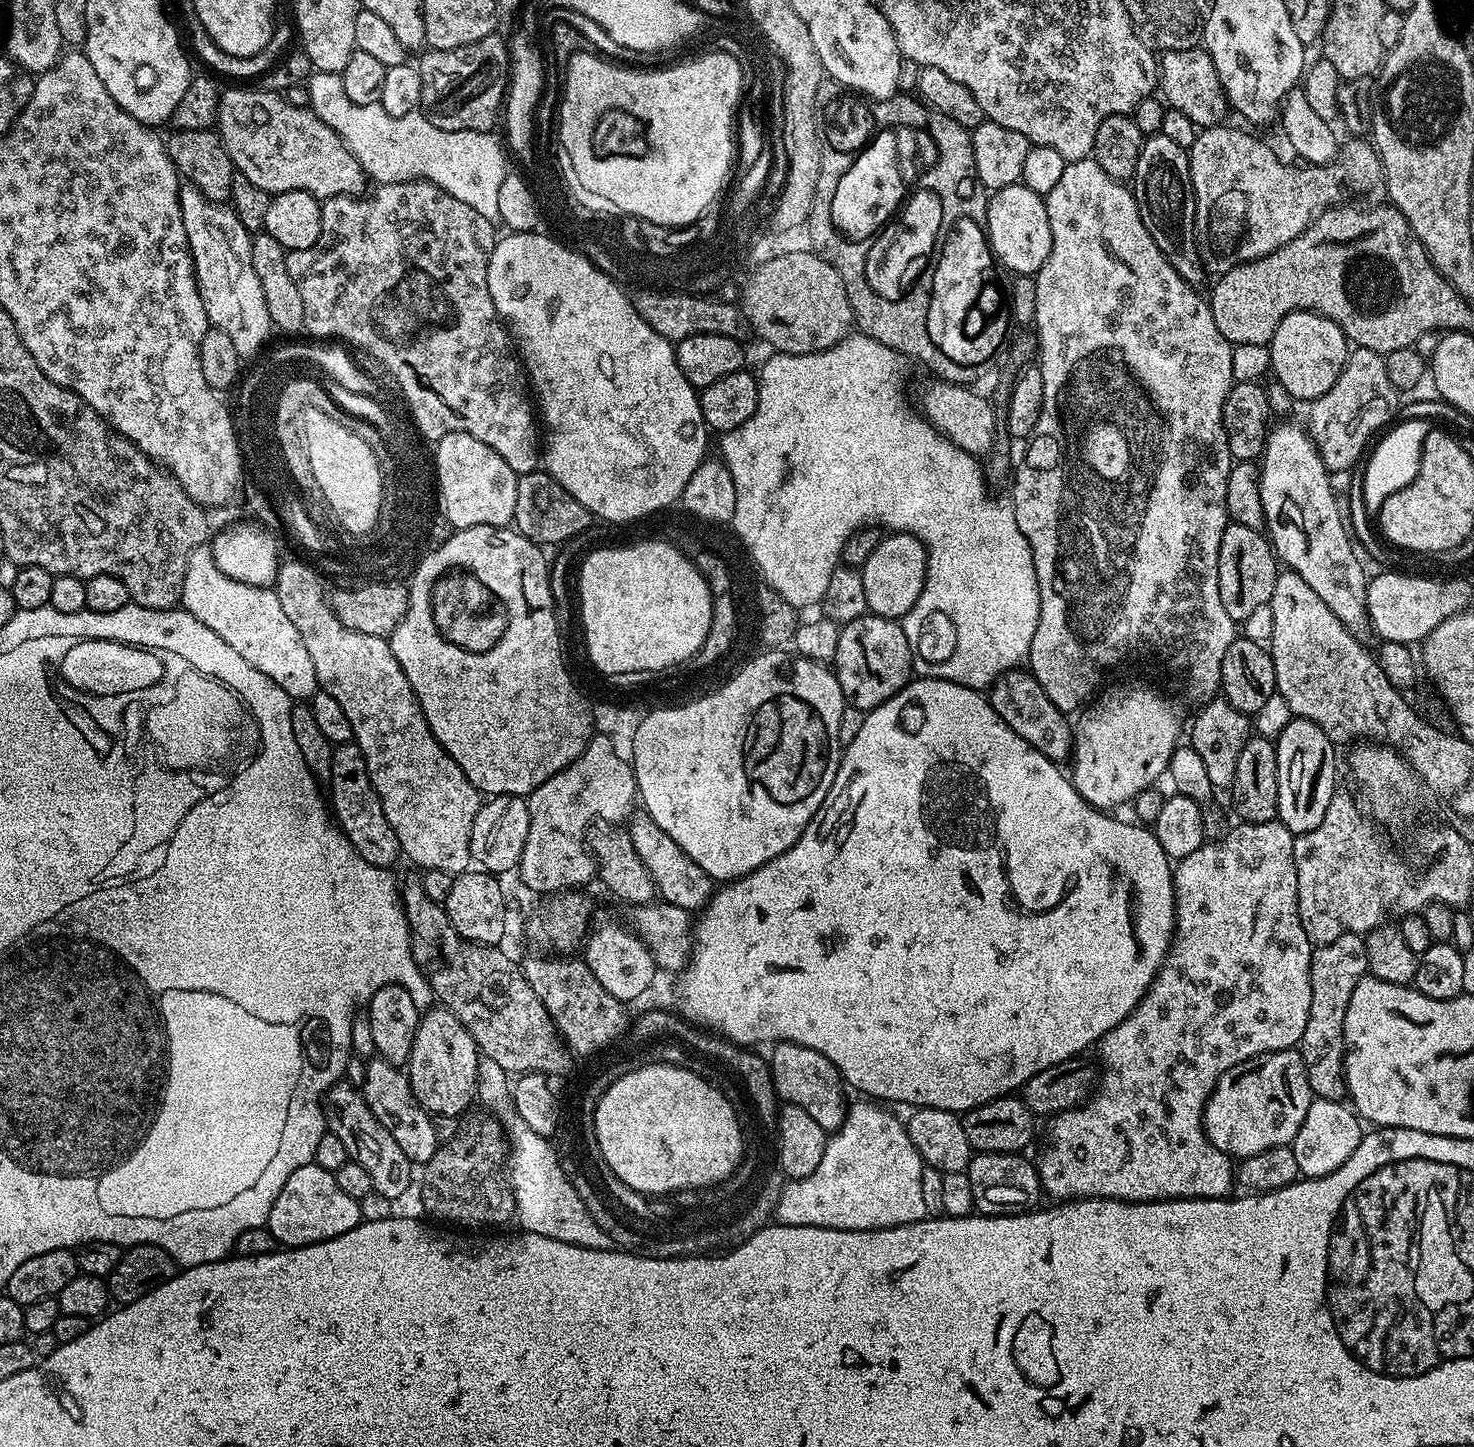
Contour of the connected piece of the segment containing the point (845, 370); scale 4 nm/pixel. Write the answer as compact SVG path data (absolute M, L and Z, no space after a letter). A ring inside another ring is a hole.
M849 334L834 346L814 354L772 354L761 366L760 372L758 371L758 406L754 414L746 418L746 422L742 422L742 426L738 426L733 432L723 433L719 437L719 455L730 470L730 478L734 478L736 501L730 528L736 531L737 538L748 547L753 562L764 575L761 576L763 583L768 584L797 610L804 610L811 604L819 605L823 601L830 574L834 574L834 570L841 563L840 555L845 542L861 531L862 526L883 526L885 529L888 527L889 533L909 532L911 536L917 536L928 552L926 582L920 601L902 617L904 633L912 651L913 673L920 678L949 680L967 688L988 690L1003 672L1019 669L1027 661L1030 642L1034 642L1034 630L1038 626L1040 613L1040 595L1030 542L1024 537L1022 530L1018 530L1011 503L1007 499L988 500L990 488L985 483L981 461L966 450L954 446L954 442L947 440L931 420L921 415L917 409L916 413L904 401L904 364L905 357L900 353L863 334ZM932 640L952 640L952 648L945 650L941 660L932 657Z

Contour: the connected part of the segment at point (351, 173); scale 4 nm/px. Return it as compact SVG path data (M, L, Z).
M224 88L220 92L218 131L220 141L226 146L226 154L232 159L232 167L269 194L302 190L323 202L332 196L350 196L365 191L366 177L362 166L348 152L342 138L338 138L322 118L315 116L311 108L290 106L281 93L279 96L260 88Z

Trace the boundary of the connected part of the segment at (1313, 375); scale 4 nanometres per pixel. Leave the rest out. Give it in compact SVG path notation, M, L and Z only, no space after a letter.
M1291 312L1278 322L1278 330L1274 330L1268 349L1272 359L1270 372L1275 383L1286 386L1293 401L1311 402L1338 382L1338 374L1342 374L1348 361L1350 341L1344 337L1344 331L1321 312Z

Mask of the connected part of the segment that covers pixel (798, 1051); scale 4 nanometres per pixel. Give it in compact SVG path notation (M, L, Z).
M789 1040L777 1043L771 1049L771 1052L770 1063L772 1065L772 1077L774 1078L777 1097L781 1101L802 1106L802 1110L806 1110L806 1114L810 1114L810 1118L814 1118L814 1122L818 1122L818 1126L822 1126L825 1132L829 1134L844 1125L850 1104L849 1101L844 1101L846 1088L840 1079L840 1071L832 1065L830 1058L818 1054L818 1050L810 1050L806 1046L798 1046Z

